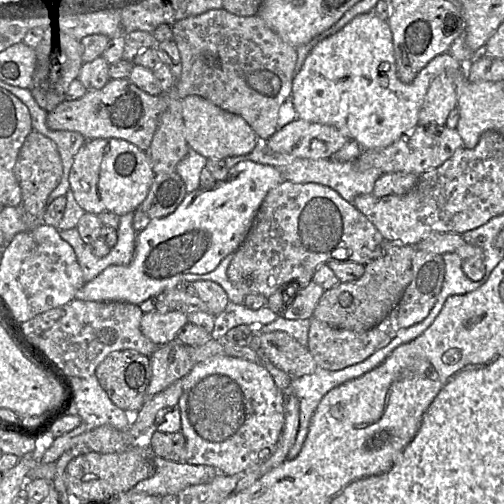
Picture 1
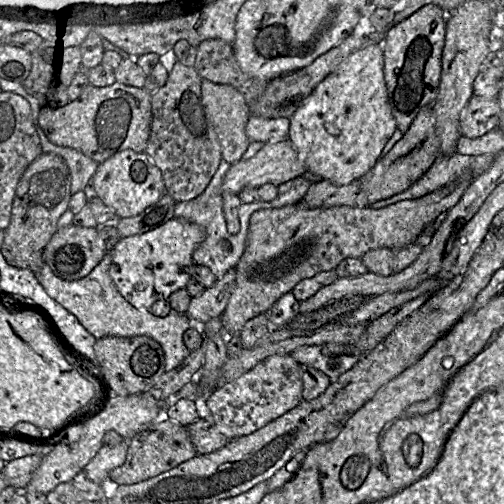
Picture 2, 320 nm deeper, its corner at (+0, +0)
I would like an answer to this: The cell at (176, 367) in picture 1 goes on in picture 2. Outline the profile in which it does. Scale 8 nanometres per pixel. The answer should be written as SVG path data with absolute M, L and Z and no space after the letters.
M126 439L115 446L102 445L93 459L84 467L83 473L96 484L107 485L109 473L125 462L128 448L129 441Z

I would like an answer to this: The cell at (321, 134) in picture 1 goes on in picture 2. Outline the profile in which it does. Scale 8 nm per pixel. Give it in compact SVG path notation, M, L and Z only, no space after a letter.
M286 138L266 143L252 158L232 164L226 172L221 185L222 192L239 194L244 188L259 188L264 184L279 186L282 183L302 176L305 169L293 144Z

